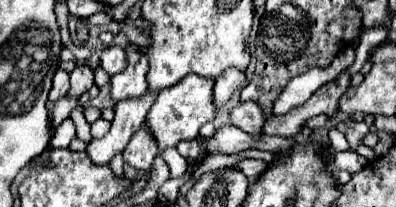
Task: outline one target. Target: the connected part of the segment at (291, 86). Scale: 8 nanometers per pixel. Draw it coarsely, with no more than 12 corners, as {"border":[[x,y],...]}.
{"border":[[344,48],[330,66],[292,78],[272,114],[280,116],[332,82],[354,62],[354,48]]}

